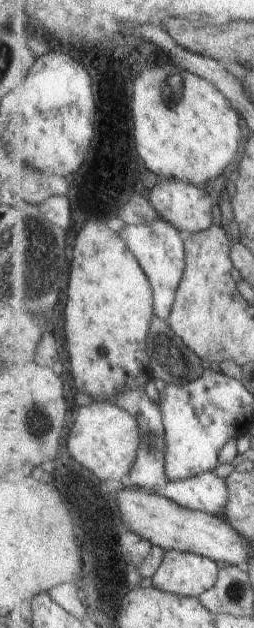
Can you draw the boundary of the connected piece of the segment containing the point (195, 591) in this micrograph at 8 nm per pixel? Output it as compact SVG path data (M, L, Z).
M168 549L167 560L153 577L154 585L184 597L200 597L215 588L222 575L218 560L195 553Z

